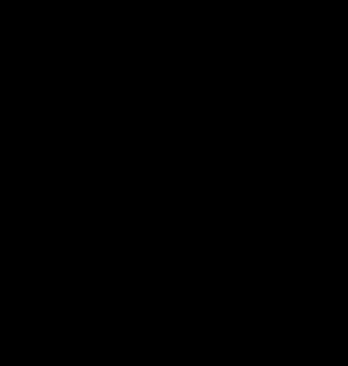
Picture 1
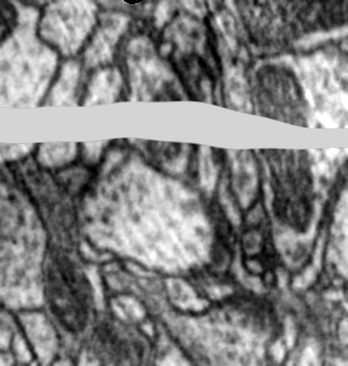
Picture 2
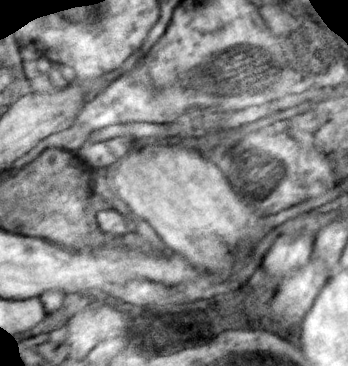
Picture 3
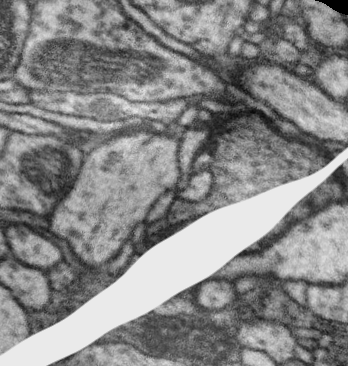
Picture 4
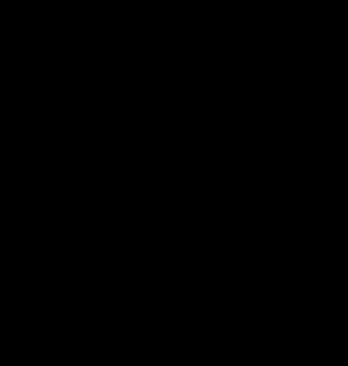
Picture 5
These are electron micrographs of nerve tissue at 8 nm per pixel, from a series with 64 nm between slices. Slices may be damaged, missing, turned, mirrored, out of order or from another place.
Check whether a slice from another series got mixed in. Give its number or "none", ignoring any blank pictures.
none

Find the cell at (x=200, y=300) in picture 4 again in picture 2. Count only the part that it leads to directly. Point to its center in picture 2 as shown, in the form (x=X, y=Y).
(x=127, y=310)

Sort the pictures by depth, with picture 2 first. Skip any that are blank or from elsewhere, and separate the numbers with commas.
2, 4, 3

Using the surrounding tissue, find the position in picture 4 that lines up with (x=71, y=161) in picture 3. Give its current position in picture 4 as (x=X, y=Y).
(x=233, y=124)

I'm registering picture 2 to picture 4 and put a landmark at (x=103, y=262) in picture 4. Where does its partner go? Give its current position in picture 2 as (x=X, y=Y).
(x=91, y=231)

